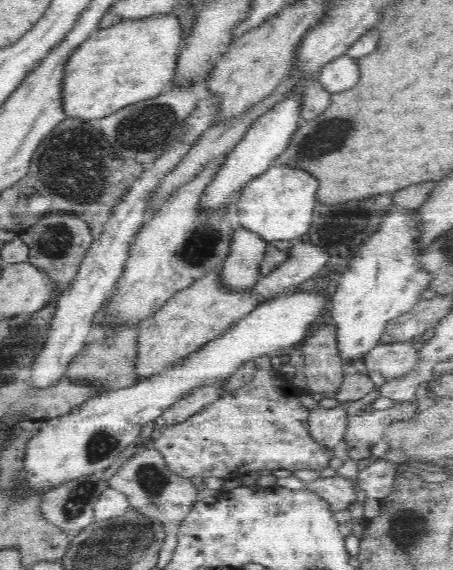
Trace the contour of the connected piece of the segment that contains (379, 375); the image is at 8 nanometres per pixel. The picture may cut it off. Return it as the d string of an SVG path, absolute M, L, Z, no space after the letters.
M410 341L377 344L364 357L367 370L378 381L391 381L407 375L419 364L419 361L420 353L413 348Z

